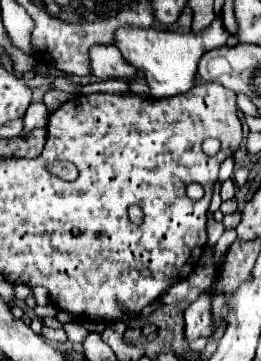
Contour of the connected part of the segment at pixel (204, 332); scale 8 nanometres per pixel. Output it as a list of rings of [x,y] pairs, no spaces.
[[[202,293],[184,313],[184,337],[192,343],[198,337],[208,337],[212,331],[212,305],[208,293]]]

